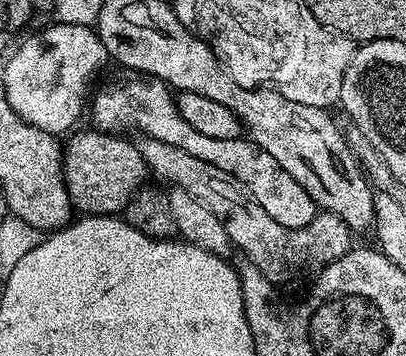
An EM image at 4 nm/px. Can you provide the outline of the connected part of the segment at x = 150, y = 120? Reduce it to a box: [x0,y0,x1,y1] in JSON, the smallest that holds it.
[91,72,318,230]

